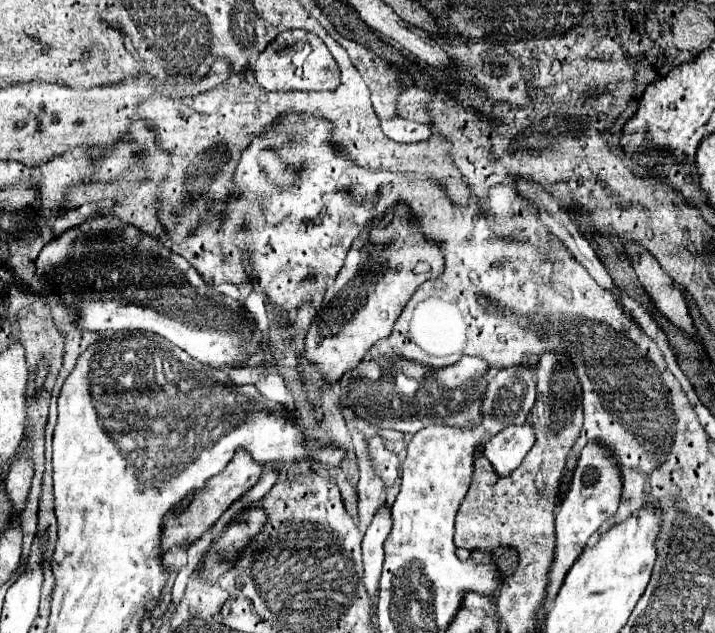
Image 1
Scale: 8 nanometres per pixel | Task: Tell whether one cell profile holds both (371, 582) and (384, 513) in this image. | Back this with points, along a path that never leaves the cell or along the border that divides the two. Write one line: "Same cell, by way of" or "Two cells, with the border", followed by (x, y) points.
Same cell, by way of (380, 536)

